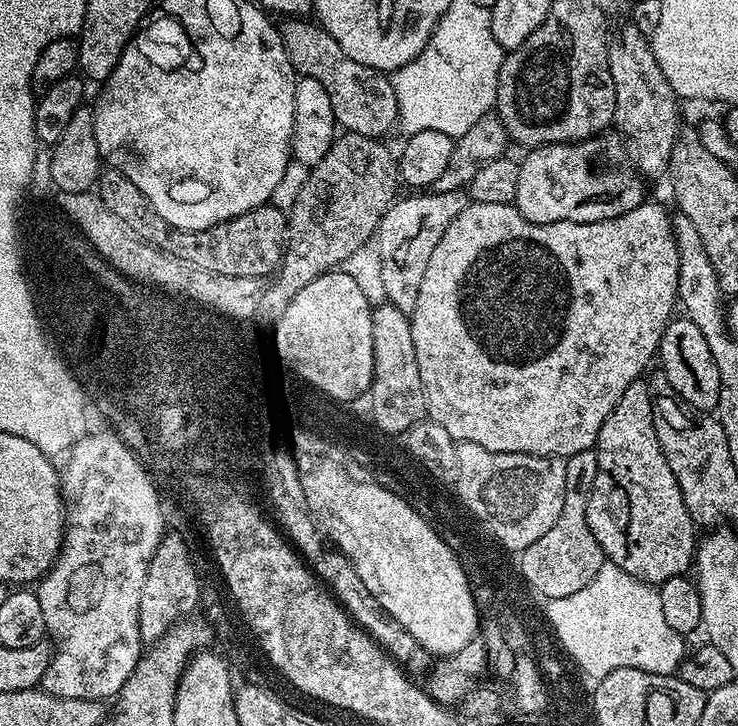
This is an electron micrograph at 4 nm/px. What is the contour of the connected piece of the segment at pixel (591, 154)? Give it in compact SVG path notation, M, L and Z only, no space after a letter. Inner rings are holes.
M601 134L591 136L588 140L575 140L573 144L544 144L540 148L531 149L527 153L525 160L519 161L520 169L518 170L518 194L514 201L514 207L522 214L522 218L526 218L535 224L549 224L550 222L578 222L579 224L589 224L590 222L602 222L610 218L618 218L622 214L626 214L630 210L634 210L639 204L645 203L644 184L639 172L636 171L636 165L632 163L631 156L628 155L628 150L625 141L616 134Z

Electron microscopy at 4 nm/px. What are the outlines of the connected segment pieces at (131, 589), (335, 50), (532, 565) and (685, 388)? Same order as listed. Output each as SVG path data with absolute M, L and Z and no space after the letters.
M112 430L106 432L89 431L82 439L67 453L64 468L59 469L60 494L64 498L64 511L66 523L64 526L64 538L60 546L60 553L56 561L52 563L52 569L47 576L41 576L35 585L34 591L38 603L42 605L42 618L46 618L46 633L54 645L52 661L46 666L46 674L40 679L39 687L56 695L58 698L82 698L83 700L110 700L117 697L118 693L126 686L130 674L134 674L134 666L138 666L142 655L142 641L138 630L138 605L142 603L142 586L146 586L146 570L150 566L150 558L154 558L156 547L160 545L160 539L166 534L164 528L164 508L160 505L161 493L157 489L155 479L139 460L127 448L116 433Z
M288 18L279 25L280 37L293 68L300 76L309 76L322 82L326 94L330 94L336 123L344 132L386 137L384 135L391 128L397 127L400 114L391 79L374 68L362 66L362 62L354 62L354 58L346 58L346 54L342 54L342 46L338 46L338 42L334 42L334 38L330 38L330 34L319 23L309 22L306 18Z
M591 448L564 460L566 466L566 498L562 502L562 514L538 542L530 542L524 553L518 556L520 573L526 575L527 582L532 580L542 592L549 596L562 596L590 584L605 564L606 557L598 538L590 530L586 518L588 490L596 477L596 453Z
M687 318L669 320L660 339L658 364L669 379L674 392L696 412L708 414L719 405L718 366L714 366L714 354L710 354L710 345L706 343L706 338L702 338L702 330L698 330L698 326L694 326L692 320Z

